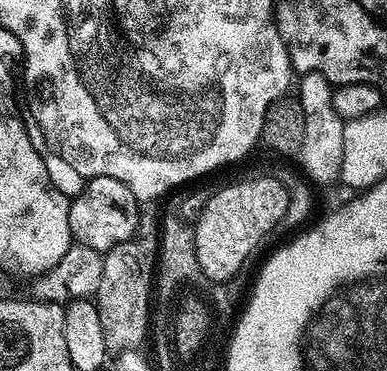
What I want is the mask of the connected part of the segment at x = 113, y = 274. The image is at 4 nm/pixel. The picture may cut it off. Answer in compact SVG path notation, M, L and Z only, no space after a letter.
M134 236L124 243L120 243L116 247L112 247L103 256L103 275L101 276L99 289L96 294L96 304L98 306L98 310L100 311L100 327L104 327L104 343L111 354L121 355L123 353L127 353L130 349L141 350L143 348L142 344L146 341L146 332L150 329L150 279L152 283L152 274L156 269L154 256L155 252L146 248L145 245L140 245Z

